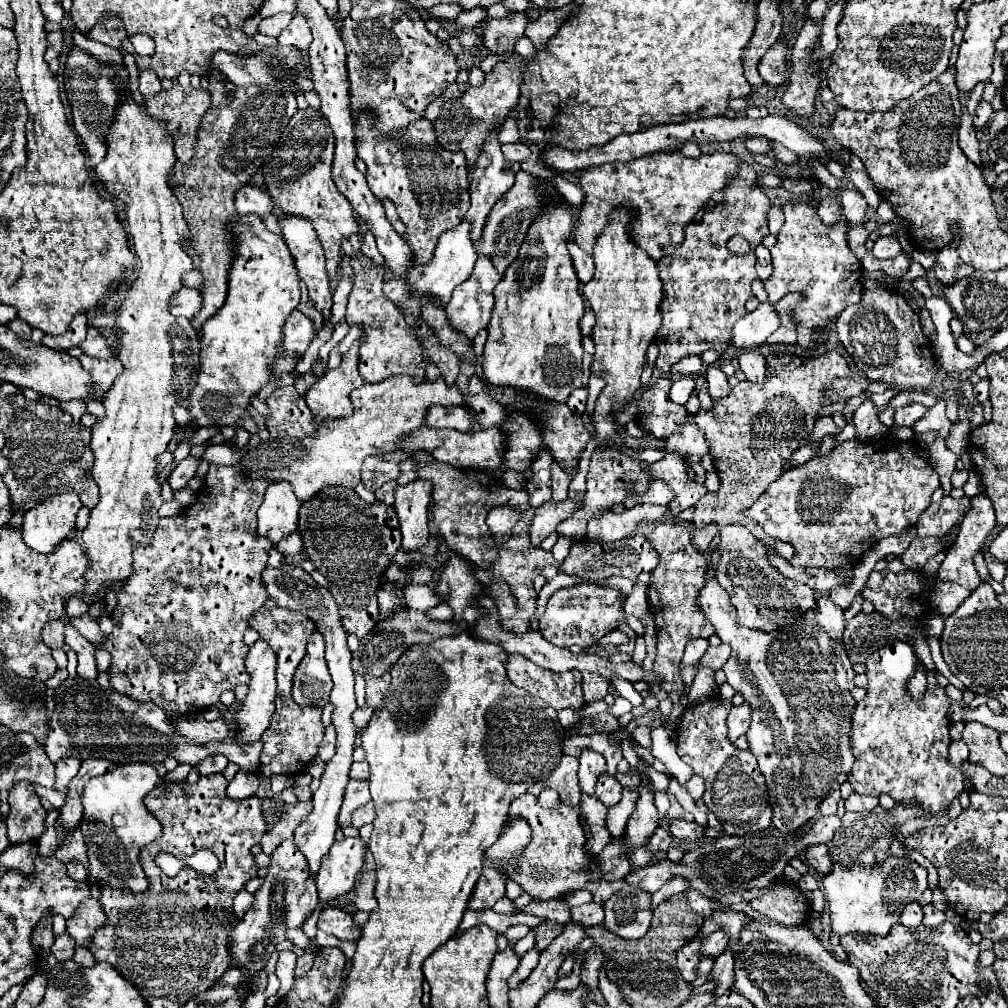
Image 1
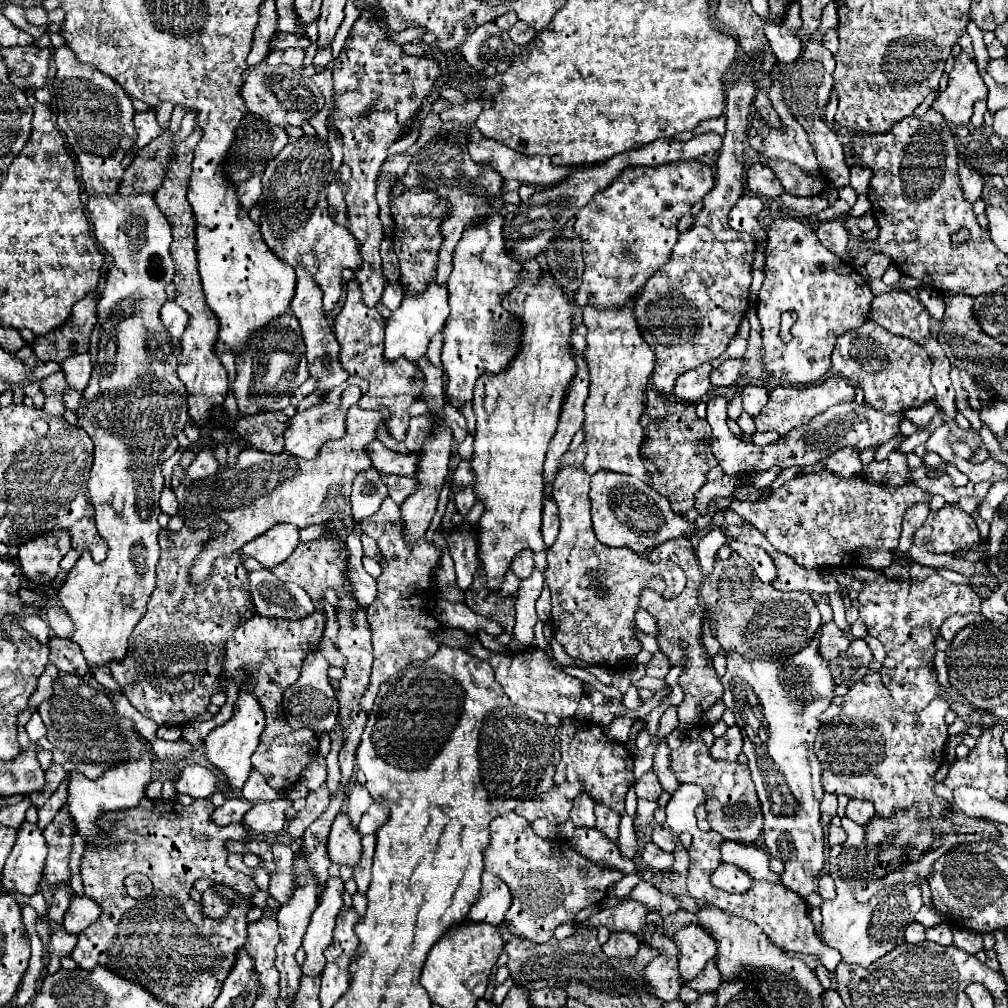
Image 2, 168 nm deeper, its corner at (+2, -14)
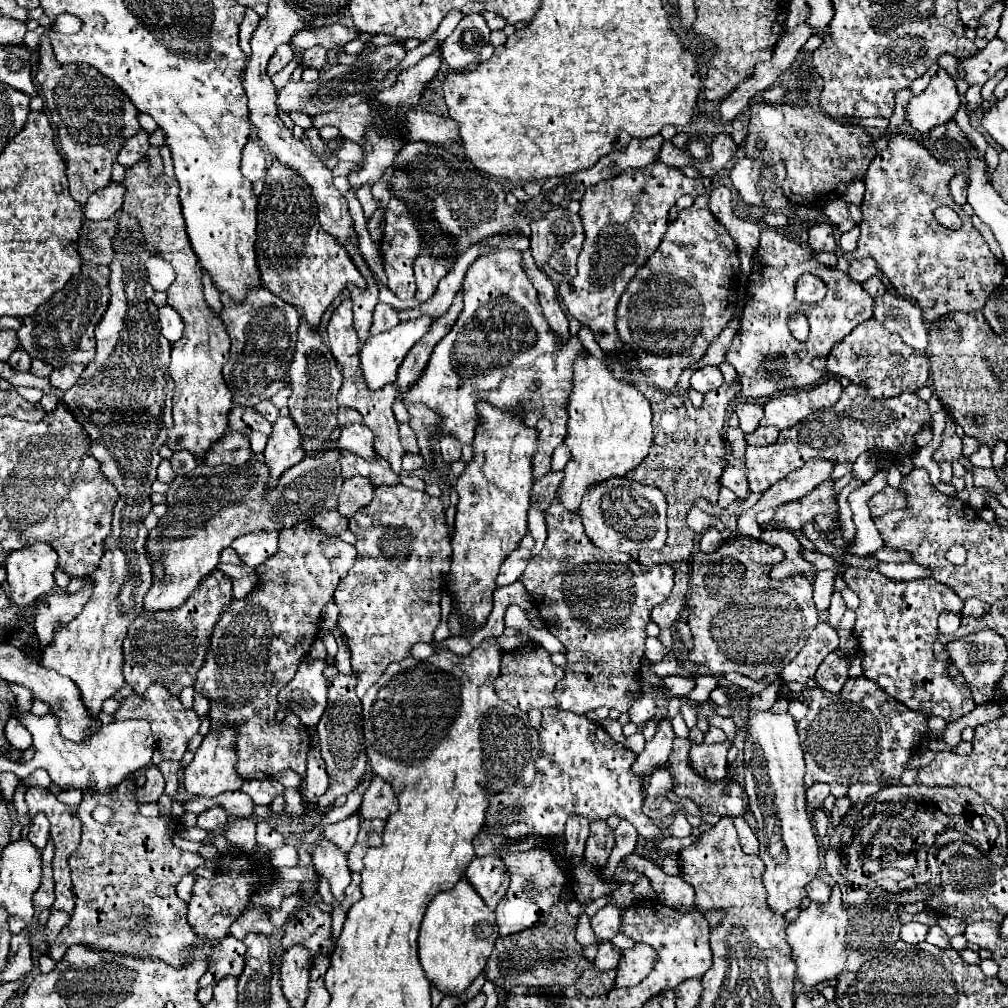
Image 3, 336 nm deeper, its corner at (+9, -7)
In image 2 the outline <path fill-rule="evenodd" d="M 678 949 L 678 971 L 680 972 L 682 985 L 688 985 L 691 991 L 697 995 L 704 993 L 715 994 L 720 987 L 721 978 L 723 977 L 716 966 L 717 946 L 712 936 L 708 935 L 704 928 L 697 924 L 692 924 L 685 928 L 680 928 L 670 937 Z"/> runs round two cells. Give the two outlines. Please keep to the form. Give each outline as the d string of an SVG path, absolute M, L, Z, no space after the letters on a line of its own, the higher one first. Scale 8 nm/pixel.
M697 924L680 928L670 938L678 949L678 971L682 985L696 978L706 964L717 957L715 940Z
M717 957L709 961L705 968L698 973L698 976L688 982L687 985L691 988L691 991L695 991L697 995L703 995L704 993L715 994L717 992L723 976L718 971L716 962Z

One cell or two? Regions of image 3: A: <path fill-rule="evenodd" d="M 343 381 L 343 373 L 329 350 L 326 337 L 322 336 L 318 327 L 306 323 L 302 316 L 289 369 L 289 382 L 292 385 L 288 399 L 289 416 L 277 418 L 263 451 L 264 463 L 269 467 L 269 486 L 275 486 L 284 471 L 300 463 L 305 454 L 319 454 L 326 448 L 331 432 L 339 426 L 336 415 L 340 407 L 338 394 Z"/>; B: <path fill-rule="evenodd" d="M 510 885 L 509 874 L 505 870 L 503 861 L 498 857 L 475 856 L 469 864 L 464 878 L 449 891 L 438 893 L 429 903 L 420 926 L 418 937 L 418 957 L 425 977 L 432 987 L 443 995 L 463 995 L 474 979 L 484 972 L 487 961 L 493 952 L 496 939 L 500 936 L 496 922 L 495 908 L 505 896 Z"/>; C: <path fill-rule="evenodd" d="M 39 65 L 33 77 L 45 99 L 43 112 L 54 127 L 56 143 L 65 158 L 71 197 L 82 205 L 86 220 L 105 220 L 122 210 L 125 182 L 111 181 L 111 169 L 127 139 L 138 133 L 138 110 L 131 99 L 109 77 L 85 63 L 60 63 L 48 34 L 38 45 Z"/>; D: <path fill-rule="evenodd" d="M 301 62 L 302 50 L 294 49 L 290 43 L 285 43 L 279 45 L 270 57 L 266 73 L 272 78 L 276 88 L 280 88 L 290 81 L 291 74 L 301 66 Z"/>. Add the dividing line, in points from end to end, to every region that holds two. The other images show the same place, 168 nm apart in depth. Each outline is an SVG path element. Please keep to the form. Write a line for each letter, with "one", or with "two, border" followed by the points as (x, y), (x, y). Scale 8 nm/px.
A: two, border (289, 415), (299, 430), (301, 445), (305, 453)
B: two, border (465, 878), (472, 889), (493, 912)
C: two, border (110, 181), (96, 190), (84, 203), (84, 206)
D: two, border (295, 49), (292, 58), (272, 78)

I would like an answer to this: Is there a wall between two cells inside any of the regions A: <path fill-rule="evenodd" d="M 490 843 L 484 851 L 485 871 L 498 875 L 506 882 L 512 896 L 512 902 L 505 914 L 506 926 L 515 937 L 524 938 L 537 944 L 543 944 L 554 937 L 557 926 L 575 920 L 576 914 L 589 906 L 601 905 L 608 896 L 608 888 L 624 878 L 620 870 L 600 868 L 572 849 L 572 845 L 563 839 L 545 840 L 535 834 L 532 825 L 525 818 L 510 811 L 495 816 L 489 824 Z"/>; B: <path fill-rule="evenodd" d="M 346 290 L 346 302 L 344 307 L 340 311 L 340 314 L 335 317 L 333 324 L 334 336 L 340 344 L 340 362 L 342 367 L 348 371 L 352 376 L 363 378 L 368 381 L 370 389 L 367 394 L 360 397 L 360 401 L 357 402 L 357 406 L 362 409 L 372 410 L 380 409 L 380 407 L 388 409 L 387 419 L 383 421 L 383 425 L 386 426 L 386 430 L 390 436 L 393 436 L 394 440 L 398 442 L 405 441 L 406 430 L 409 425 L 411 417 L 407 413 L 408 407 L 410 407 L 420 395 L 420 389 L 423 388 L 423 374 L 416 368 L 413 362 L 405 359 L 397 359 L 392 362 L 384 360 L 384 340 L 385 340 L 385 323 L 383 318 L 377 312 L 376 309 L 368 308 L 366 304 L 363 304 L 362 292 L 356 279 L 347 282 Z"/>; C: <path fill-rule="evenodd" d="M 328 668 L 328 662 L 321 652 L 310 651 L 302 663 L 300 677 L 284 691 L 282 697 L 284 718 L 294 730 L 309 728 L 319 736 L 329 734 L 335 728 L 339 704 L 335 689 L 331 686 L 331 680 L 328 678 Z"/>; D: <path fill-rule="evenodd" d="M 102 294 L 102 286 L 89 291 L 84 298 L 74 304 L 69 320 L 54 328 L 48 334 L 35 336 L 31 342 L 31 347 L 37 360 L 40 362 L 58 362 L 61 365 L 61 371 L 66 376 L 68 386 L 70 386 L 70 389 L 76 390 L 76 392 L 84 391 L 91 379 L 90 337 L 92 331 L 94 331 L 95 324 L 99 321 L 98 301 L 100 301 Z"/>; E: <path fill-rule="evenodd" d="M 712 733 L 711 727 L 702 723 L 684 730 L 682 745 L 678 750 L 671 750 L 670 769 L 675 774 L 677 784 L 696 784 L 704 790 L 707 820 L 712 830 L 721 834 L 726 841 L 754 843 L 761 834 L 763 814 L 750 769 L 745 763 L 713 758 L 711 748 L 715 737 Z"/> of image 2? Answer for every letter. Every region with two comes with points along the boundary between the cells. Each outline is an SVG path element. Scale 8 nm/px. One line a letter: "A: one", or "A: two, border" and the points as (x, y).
A: one
B: one
C: one
D: two, border (88, 353), (70, 355), (60, 364)
E: one

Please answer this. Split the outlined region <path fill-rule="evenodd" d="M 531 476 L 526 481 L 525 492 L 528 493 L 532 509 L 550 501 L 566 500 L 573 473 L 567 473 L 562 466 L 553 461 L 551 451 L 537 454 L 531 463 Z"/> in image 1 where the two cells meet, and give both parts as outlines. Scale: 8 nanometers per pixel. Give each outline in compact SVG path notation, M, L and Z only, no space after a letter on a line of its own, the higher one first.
M547 448L538 453L531 463L531 476L526 480L525 492L528 493L530 506L534 510L551 499L551 465L553 457Z
M553 461L553 465L551 465L552 500L566 500L572 478L573 473L567 473L567 471L565 471L562 466L559 466L556 461Z

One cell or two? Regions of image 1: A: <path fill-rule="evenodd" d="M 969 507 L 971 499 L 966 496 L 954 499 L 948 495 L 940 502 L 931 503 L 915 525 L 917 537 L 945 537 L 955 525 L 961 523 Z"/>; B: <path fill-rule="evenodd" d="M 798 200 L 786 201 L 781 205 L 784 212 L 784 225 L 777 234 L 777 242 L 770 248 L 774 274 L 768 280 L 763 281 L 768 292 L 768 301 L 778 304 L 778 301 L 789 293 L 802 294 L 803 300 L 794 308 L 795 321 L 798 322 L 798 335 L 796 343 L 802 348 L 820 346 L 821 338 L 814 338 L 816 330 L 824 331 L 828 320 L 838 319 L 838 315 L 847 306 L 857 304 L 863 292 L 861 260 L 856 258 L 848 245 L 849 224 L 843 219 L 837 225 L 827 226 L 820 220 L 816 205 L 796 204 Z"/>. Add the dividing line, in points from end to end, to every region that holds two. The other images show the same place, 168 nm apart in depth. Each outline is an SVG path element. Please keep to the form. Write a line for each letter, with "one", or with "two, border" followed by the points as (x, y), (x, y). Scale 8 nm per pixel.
A: one
B: one

